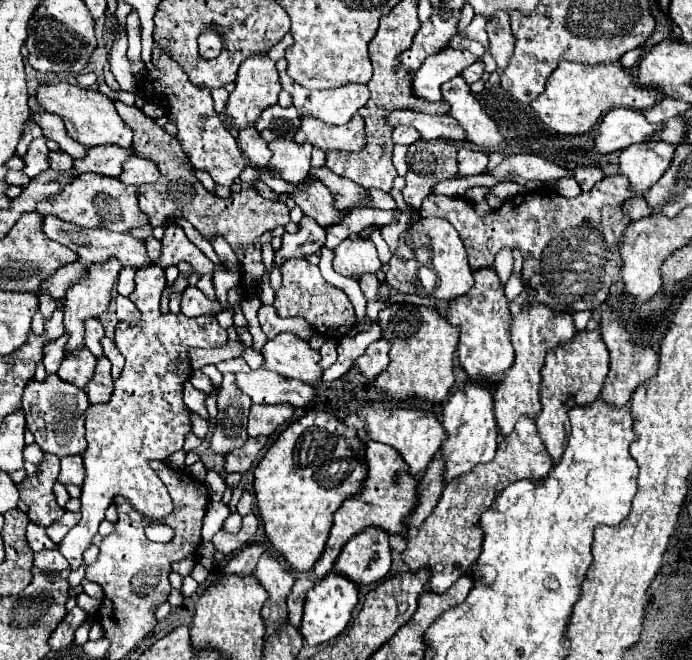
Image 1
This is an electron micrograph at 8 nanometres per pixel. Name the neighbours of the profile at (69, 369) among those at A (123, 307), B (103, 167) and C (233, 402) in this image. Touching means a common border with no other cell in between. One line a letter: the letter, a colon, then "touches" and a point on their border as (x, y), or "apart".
A: apart
B: apart
C: apart

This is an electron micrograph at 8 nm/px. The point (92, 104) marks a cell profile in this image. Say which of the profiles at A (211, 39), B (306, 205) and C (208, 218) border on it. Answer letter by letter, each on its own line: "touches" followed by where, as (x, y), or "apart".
A: apart
B: apart
C: touches (125, 123)

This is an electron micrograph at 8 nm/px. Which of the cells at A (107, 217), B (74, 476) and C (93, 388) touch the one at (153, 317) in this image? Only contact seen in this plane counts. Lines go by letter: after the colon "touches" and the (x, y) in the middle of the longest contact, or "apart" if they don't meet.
A: apart
B: touches (84, 468)
C: touches (109, 398)

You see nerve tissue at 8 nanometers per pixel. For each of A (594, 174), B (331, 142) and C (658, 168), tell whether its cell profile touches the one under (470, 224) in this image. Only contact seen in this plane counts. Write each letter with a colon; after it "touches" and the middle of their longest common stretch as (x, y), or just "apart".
A: touches (594, 185)
B: apart
C: touches (629, 185)

